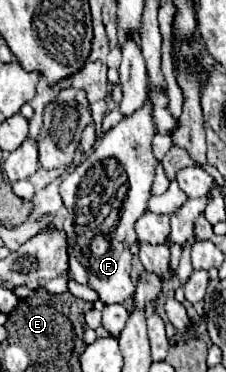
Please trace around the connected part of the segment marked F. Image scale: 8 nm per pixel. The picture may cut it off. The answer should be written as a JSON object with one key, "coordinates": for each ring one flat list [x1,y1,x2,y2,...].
{"coordinates":[[147,100,135,116,121,120,113,126,101,142,93,148,89,158,79,164,69,176,61,182,61,198,67,208,67,220,63,222,63,232,67,236,67,252,69,252,69,274,75,282,91,286,103,304,123,302,131,298,135,292,135,284,131,282,131,252,129,246,137,242,135,236,135,220,147,210,147,200,151,196,151,184,155,178,157,160,151,154,151,140,155,136,155,124,151,124,151,102]]}

